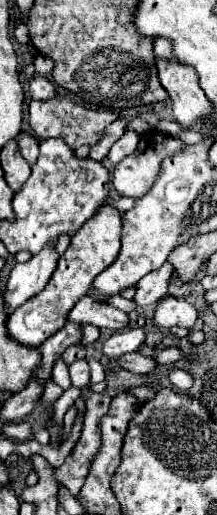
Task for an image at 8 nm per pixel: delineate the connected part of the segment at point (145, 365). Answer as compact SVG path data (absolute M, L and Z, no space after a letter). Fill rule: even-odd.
M131 352L131 354L123 354L119 358L119 364L123 368L127 368L129 372L135 372L135 374L141 374L141 376L153 376L157 366L155 366L155 360L149 358L149 356L143 356L139 352Z

